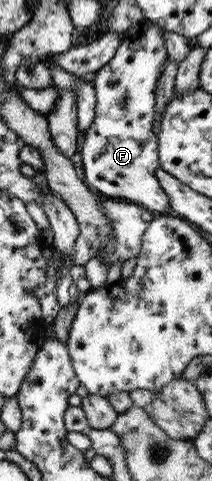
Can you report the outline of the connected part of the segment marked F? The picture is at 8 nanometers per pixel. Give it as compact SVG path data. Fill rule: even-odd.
M147 19L134 23L122 33L119 47L114 56L100 66L92 76L91 86L95 94L95 115L83 133L83 140L81 140L76 157L81 178L99 196L137 204L155 216L167 214L170 209L169 199L161 190L157 177L155 177L155 168L159 166L156 150L158 137L155 136L152 129L155 116L155 82L160 76L160 70L167 58L160 36L162 32L165 30Z

